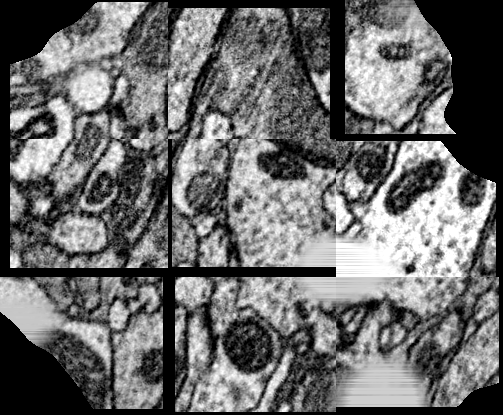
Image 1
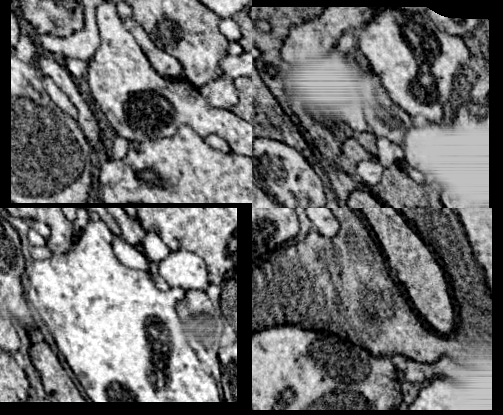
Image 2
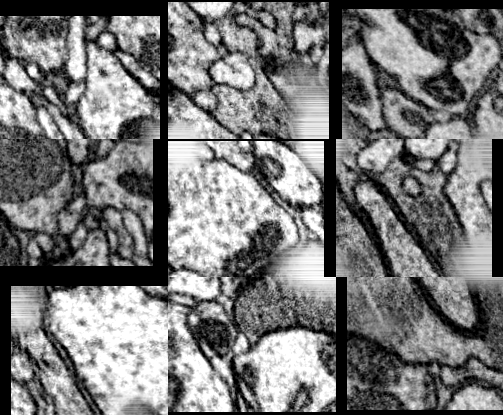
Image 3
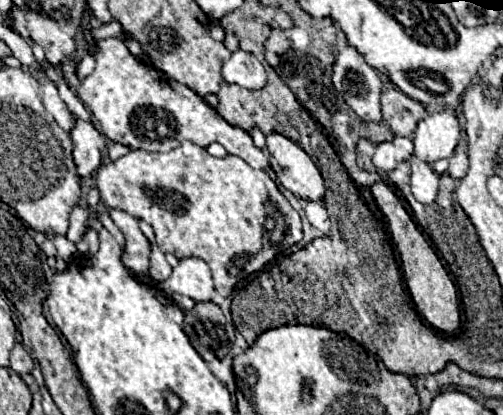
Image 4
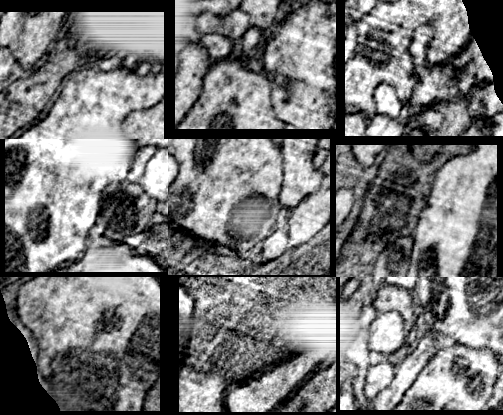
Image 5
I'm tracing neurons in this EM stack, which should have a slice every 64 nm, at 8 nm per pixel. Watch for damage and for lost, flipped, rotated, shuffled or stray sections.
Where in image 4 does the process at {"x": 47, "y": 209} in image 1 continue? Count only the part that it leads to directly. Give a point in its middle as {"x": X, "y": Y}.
{"x": 360, "y": 86}

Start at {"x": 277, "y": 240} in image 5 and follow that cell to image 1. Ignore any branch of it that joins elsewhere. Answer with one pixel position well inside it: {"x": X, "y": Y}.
{"x": 216, "y": 132}

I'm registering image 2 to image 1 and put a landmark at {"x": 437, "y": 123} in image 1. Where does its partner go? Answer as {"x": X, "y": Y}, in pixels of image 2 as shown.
{"x": 201, "y": 386}

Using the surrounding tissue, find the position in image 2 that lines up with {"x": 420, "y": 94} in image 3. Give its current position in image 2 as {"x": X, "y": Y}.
{"x": 396, "y": 96}

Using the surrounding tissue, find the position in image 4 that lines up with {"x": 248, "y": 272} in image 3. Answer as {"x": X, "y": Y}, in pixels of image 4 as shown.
{"x": 255, "y": 266}

